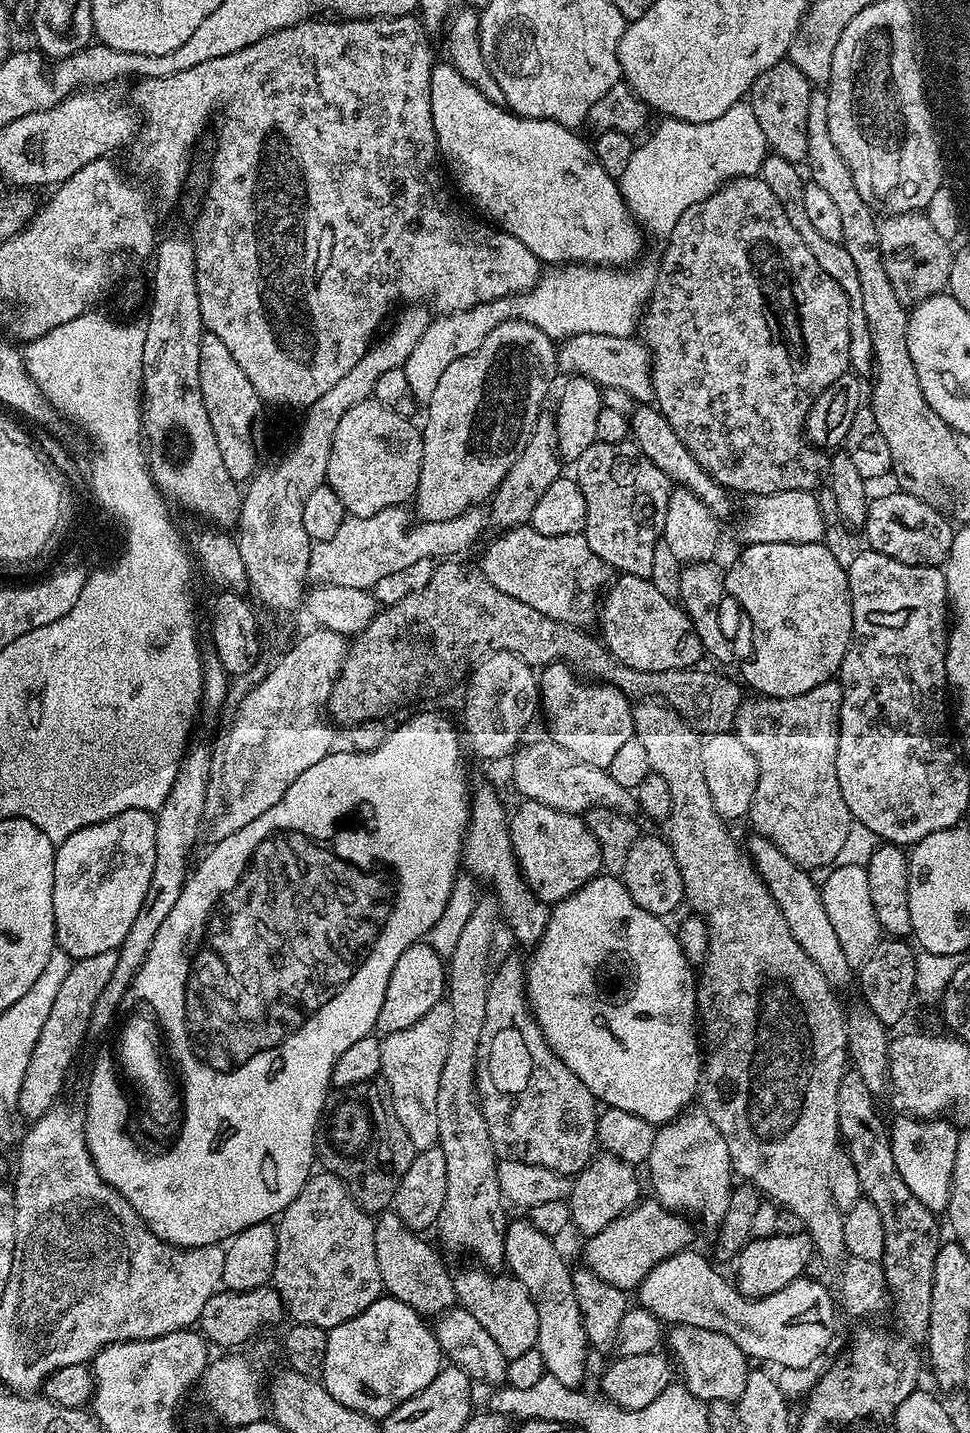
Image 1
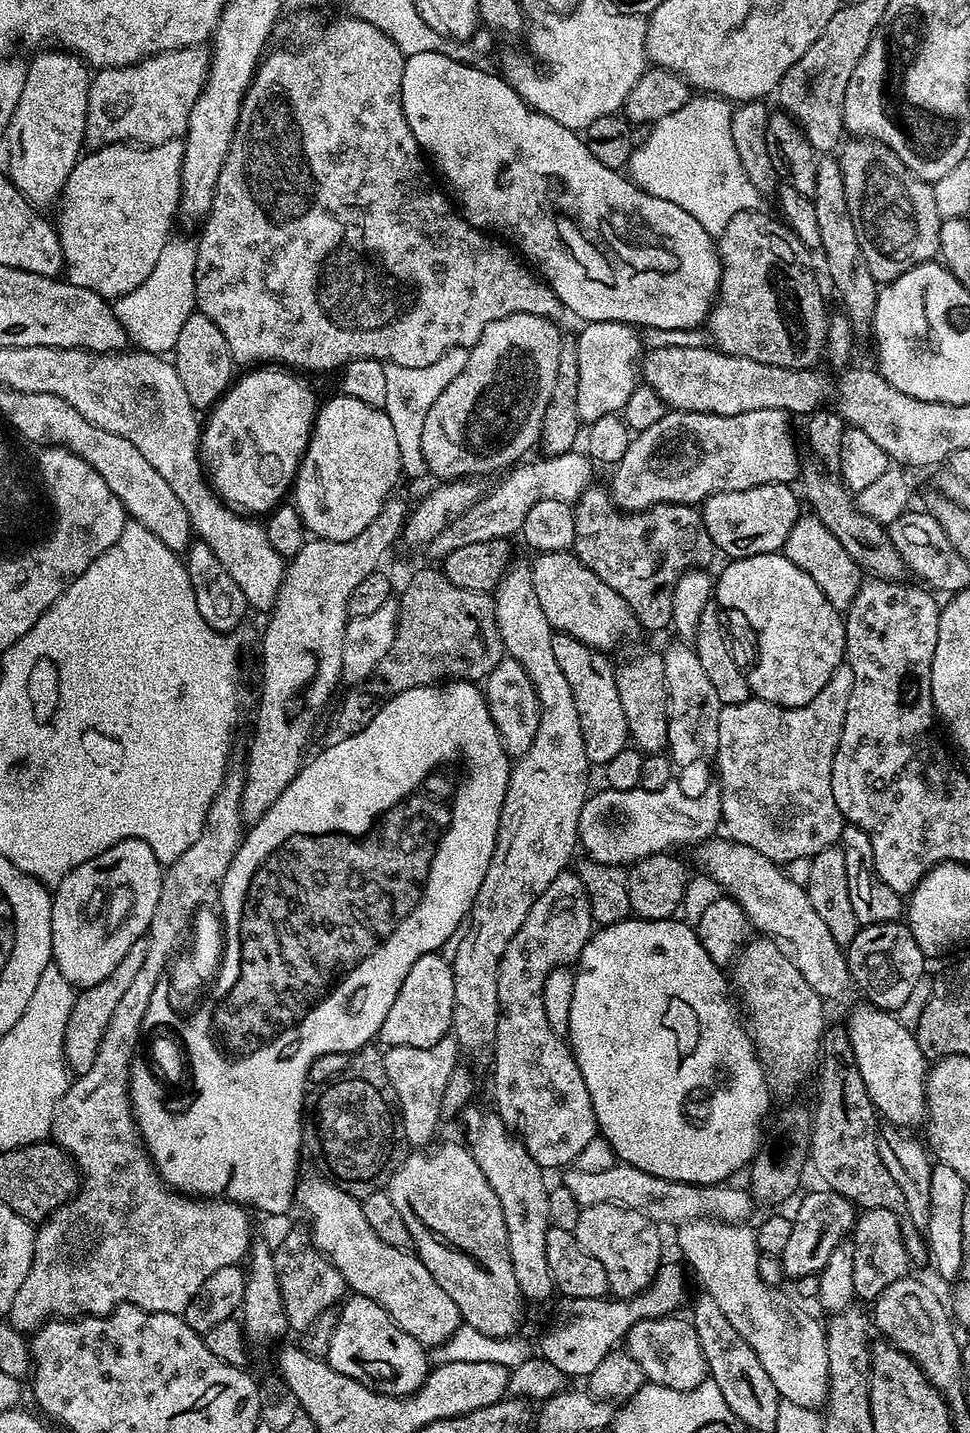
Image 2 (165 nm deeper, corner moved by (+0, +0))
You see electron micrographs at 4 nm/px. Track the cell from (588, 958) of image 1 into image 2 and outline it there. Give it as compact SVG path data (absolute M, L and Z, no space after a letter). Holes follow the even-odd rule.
M629 918L616 924L597 927L576 961L574 971L574 1002L570 1005L570 1026L566 1040L572 1049L572 1056L578 1062L578 1070L582 1070L586 1090L590 1090L590 1102L594 1102L599 1135L616 1151L617 1161L634 1166L638 1170L646 1170L646 1174L654 1174L658 1178L683 1184L723 1184L731 1181L731 1176L739 1168L747 1169L762 1143L760 1123L768 1112L770 1081L756 1056L756 1048L752 1045L749 1029L742 1023L741 1013L732 1009L734 996L730 991L729 977L725 973L723 976L720 973L723 972L721 965L713 962L710 954L702 950L702 942L698 942L695 927L680 918Z

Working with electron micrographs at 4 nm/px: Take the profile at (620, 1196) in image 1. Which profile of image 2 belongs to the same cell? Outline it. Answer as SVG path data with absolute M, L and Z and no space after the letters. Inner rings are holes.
M599 1204L581 1208L578 1214L576 1237L578 1242L606 1270L609 1293L616 1298L636 1296L646 1290L660 1269L661 1229L648 1216L638 1210L630 1210L621 1204Z

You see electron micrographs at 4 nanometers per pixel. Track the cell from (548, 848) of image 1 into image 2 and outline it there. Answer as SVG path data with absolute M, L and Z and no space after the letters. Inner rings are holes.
M565 870L558 874L558 878L554 878L554 882L550 882L546 886L546 890L542 890L542 894L534 902L534 906L530 906L530 914L526 914L526 922L522 922L518 934L514 934L514 938L510 938L510 942L506 946L506 954L502 954L502 962L498 966L498 1006L500 1007L500 1017L496 1023L496 1042L490 1052L490 1057L492 1056L493 1060L492 1096L496 1099L494 1111L500 1115L502 1122L508 1128L511 1128L518 1139L523 1142L530 1154L530 1158L534 1158L534 1162L538 1162L541 1168L545 1170L551 1170L551 1168L567 1169L569 1165L576 1161L578 1154L582 1154L582 1149L591 1140L597 1139L598 1136L594 1102L590 1102L590 1090L586 1090L586 1082L582 1078L582 1070L578 1070L578 1062L572 1056L571 1047L561 1037L556 1036L554 1030L550 1030L550 1022L546 1022L546 1009L542 1007L542 986L546 986L546 974L550 974L550 970L555 968L575 965L593 931L594 921L586 890L579 878L576 877L575 871Z

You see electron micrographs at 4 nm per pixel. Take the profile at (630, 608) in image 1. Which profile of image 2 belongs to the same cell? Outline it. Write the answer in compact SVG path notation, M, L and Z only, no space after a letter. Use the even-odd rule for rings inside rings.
M575 551L542 552L535 559L530 564L534 594L538 594L546 622L550 622L557 633L578 638L578 642L605 654L611 653L611 648L641 635L641 626L622 594L610 590L610 586L606 586L594 570L580 563Z

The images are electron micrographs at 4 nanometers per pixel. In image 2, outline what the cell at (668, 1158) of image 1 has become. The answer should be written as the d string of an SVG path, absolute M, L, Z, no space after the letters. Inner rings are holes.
M715 1218L691 1220L675 1229L676 1244L688 1259L687 1267L696 1271L703 1291L726 1314L730 1326L750 1342L758 1362L770 1374L781 1401L823 1409L828 1402L828 1359L826 1328L804 1308L799 1308L779 1287L762 1282L758 1274L761 1258L756 1233L744 1222L725 1222Z

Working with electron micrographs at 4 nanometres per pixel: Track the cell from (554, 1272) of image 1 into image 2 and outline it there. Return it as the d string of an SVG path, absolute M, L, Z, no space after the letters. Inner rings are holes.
M469 1106L462 1113L464 1120L464 1136L466 1147L471 1152L474 1162L486 1174L486 1182L498 1194L498 1202L502 1202L502 1218L506 1222L506 1238L510 1246L510 1262L514 1266L514 1278L518 1278L520 1292L524 1295L525 1301L548 1300L554 1296L554 1285L550 1274L550 1265L546 1263L546 1234L549 1230L548 1223L548 1189L549 1185L544 1184L545 1169L541 1168L534 1158L526 1150L526 1146L518 1139L511 1128L508 1128L500 1115L494 1110L488 1112L484 1108Z

